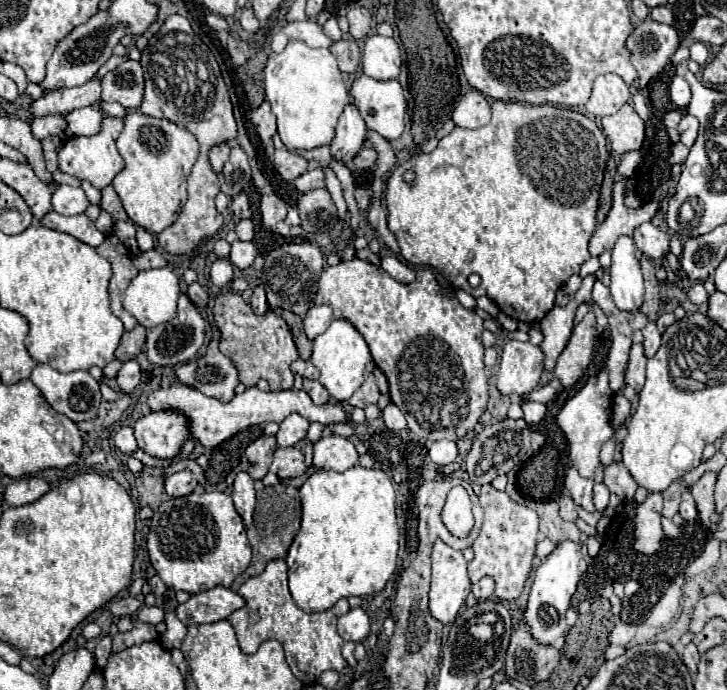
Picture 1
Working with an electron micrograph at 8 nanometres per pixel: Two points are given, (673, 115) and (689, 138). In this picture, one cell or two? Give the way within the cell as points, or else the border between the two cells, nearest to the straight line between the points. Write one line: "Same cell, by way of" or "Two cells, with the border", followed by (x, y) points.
Two cells, with the border (679, 141), (679, 132), (677, 127), (680, 123), (680, 120), (682, 119), (683, 112)

